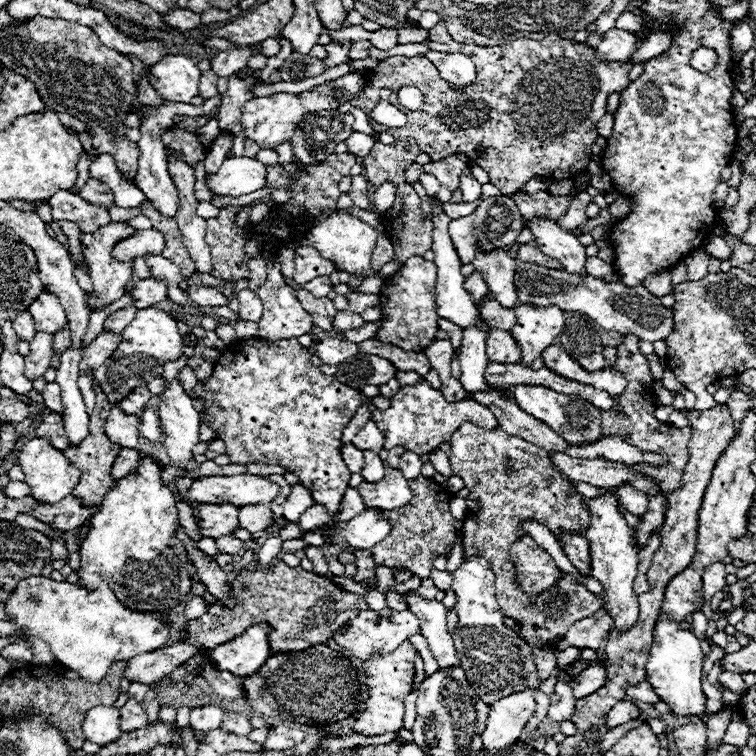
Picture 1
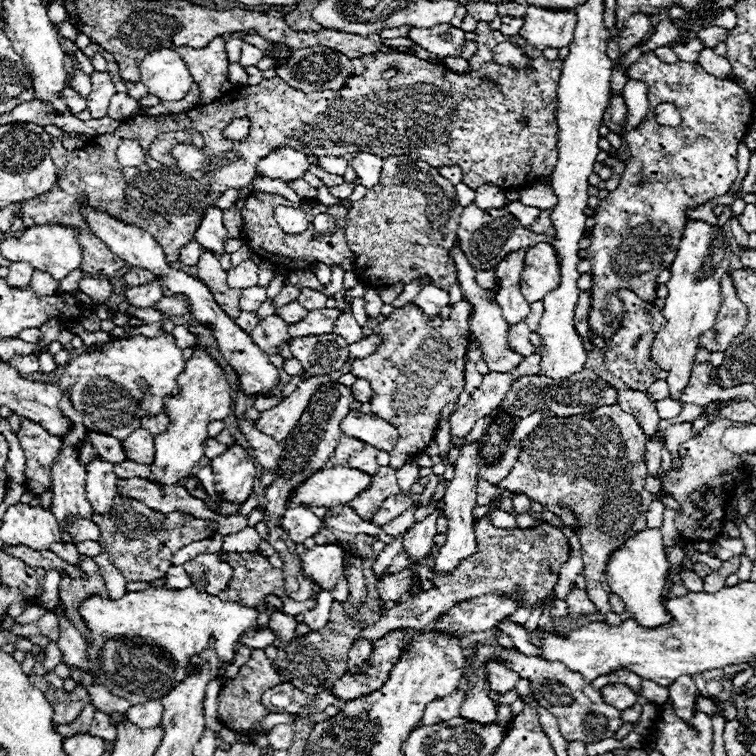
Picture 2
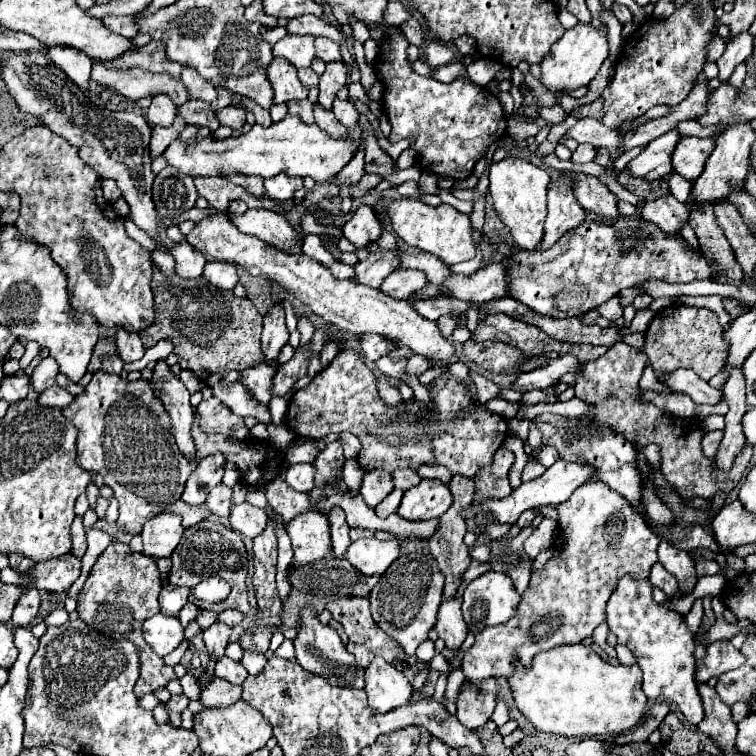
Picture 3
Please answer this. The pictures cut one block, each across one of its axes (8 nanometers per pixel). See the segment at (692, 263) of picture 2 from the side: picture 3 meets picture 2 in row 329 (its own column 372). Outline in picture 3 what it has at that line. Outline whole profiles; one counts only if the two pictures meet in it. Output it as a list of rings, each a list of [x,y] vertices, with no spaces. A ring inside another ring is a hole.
[[[384,658],[372,660],[372,666],[368,666],[364,672],[364,680],[368,704],[376,712],[388,712],[398,706],[404,706],[410,702],[410,696],[414,694],[414,688],[408,682],[408,678],[392,664],[388,664]]]

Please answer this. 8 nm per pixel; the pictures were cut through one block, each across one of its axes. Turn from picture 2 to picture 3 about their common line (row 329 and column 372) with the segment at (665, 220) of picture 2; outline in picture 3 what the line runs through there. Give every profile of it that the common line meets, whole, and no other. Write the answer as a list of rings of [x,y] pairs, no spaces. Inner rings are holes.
[[[422,550],[414,554],[402,554],[380,576],[380,582],[372,590],[372,618],[390,638],[402,646],[404,654],[414,656],[416,648],[428,638],[430,628],[436,624],[438,606],[442,602],[442,588],[444,574],[438,570],[438,564],[430,552]]]

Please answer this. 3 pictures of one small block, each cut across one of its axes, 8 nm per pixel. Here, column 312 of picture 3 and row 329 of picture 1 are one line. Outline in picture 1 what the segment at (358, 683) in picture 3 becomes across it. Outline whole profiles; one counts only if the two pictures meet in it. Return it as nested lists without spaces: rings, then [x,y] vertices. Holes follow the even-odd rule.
[[[516,258],[516,284],[522,278],[522,296],[518,300],[532,302],[536,306],[550,306],[556,304],[568,312],[580,312],[598,322],[606,330],[616,330],[620,334],[634,334],[640,340],[666,340],[674,330],[674,308],[662,306],[658,296],[652,296],[642,284],[636,288],[626,288],[618,276],[614,274],[612,284],[604,284],[592,276],[582,280],[580,276],[570,276],[564,270],[542,268],[538,264],[526,264]]]

